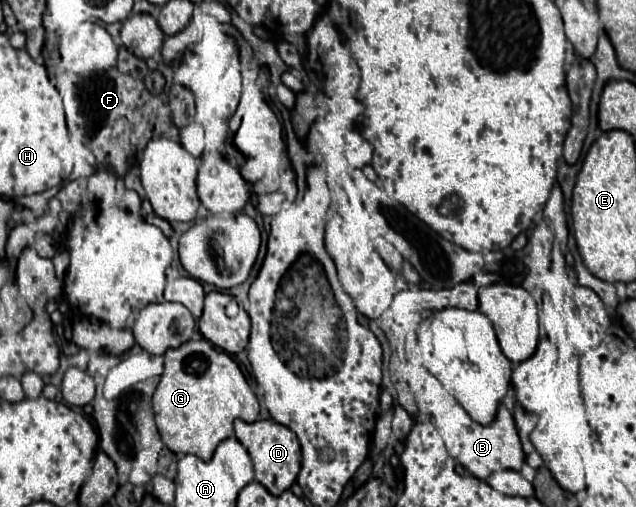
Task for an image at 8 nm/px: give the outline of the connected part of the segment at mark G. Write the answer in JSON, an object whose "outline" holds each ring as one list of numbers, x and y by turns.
{"outline":[[196,339,196,341,188,341,186,345,180,345,178,349,168,349,164,353,166,365,164,365,164,373,160,377,160,383,156,387,156,393,152,397,152,407,156,413,156,425,158,431,162,435,162,441,166,443,166,447,172,453,192,453,196,457,200,457,202,461,210,461,218,443,222,443,224,439,234,435,234,419,242,419,246,423,254,423,260,411,258,399,252,393,246,377,242,375,238,363,234,363,234,359,226,353,218,353,208,341,204,339]]}

